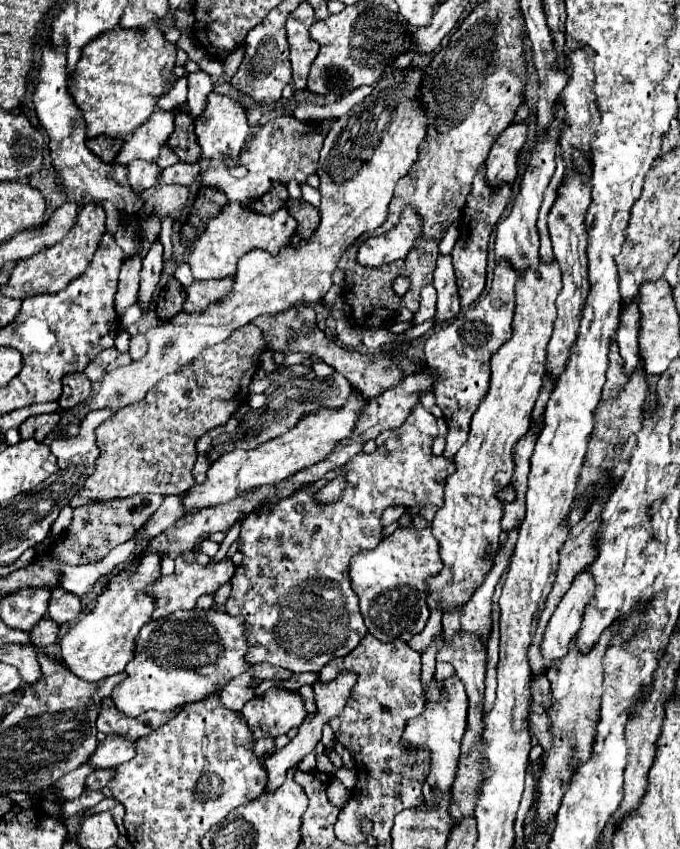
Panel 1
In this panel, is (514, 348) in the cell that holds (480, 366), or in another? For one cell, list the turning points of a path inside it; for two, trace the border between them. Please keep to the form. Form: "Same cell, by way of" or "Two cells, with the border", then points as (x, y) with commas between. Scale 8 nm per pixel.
Two cells, with the border (471, 420), (482, 398), (489, 390), (491, 378), (490, 360), (502, 347), (502, 344), (505, 344), (511, 338), (515, 312), (515, 294)

